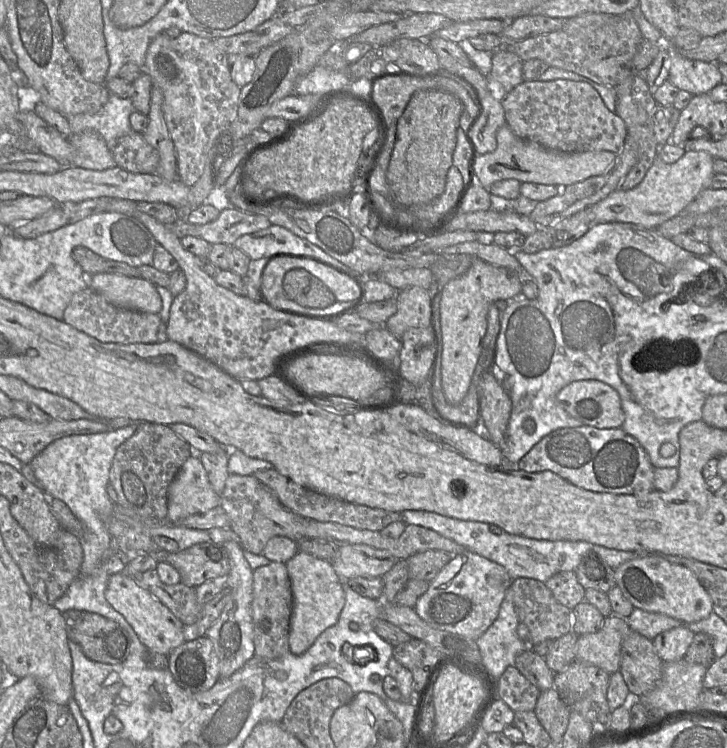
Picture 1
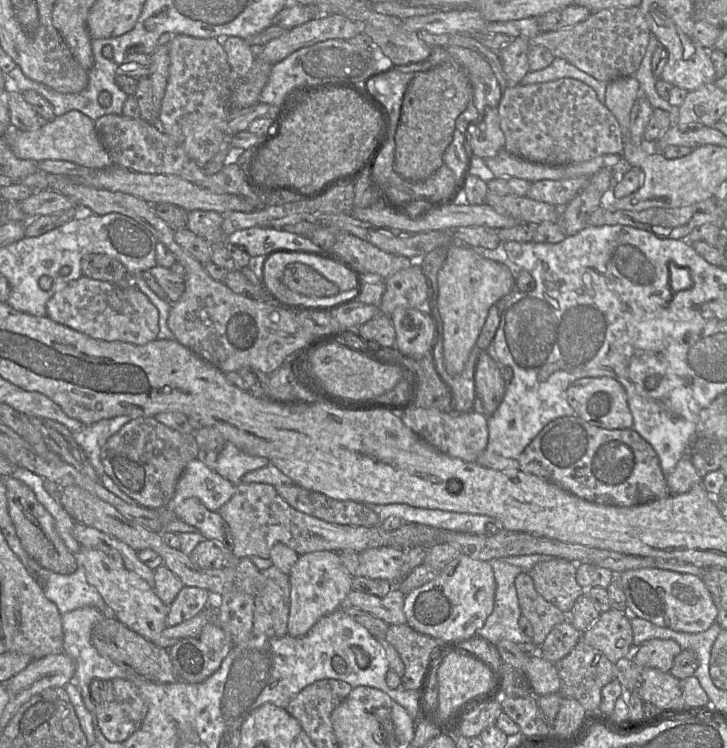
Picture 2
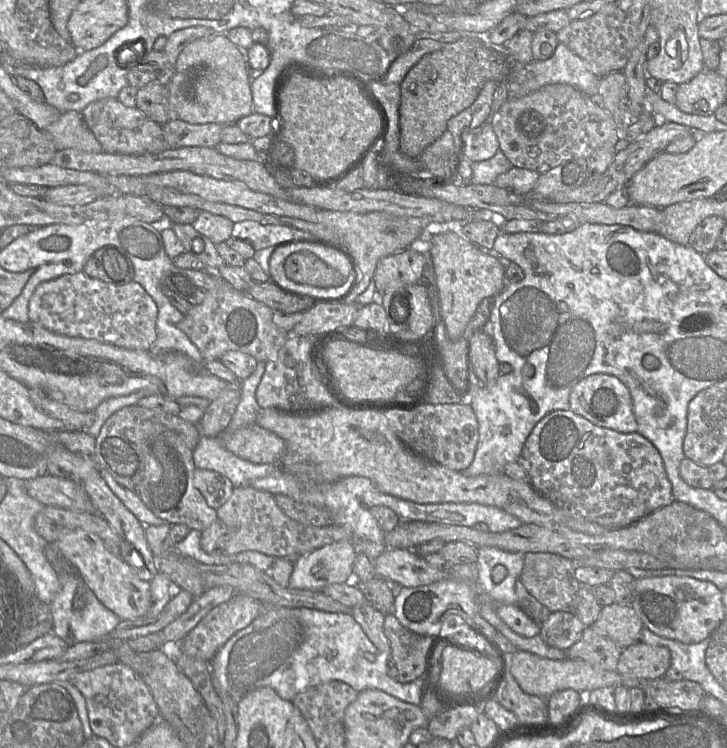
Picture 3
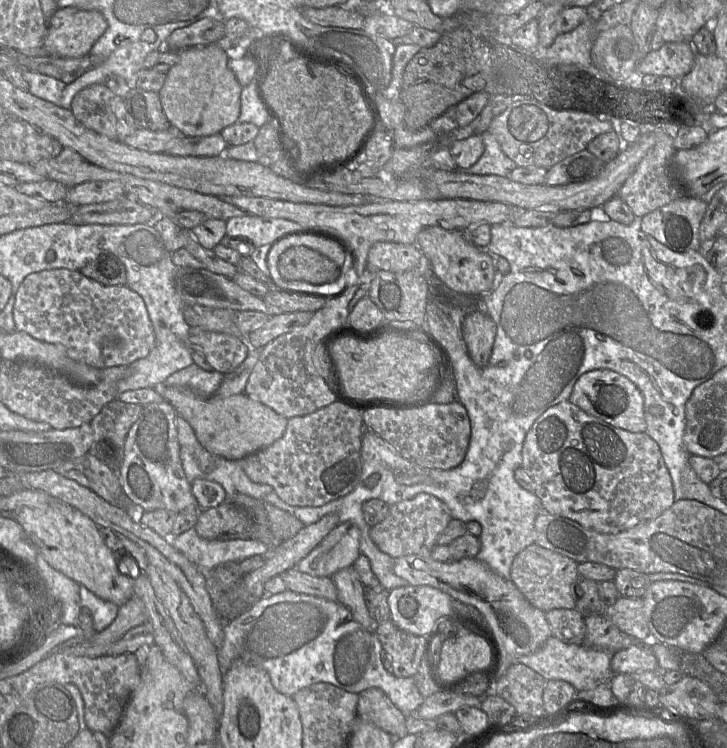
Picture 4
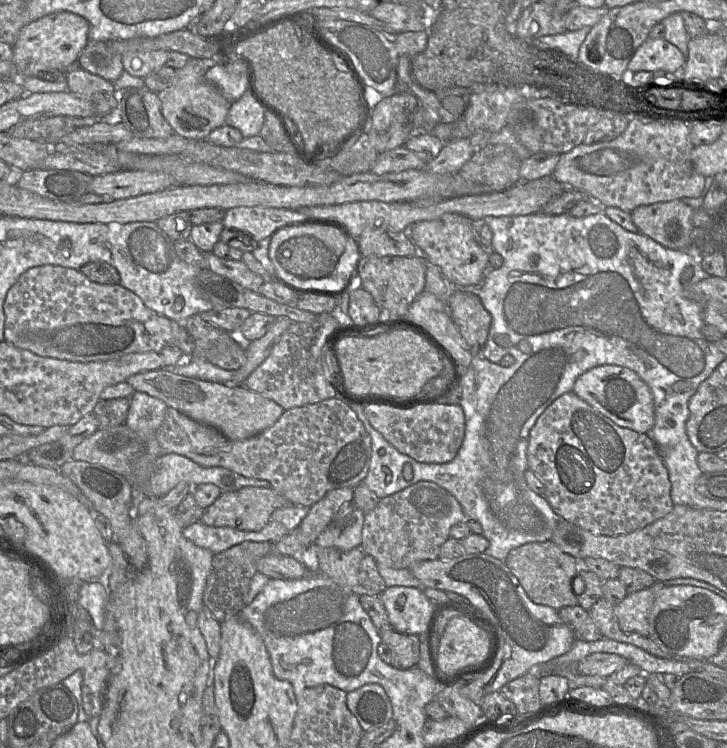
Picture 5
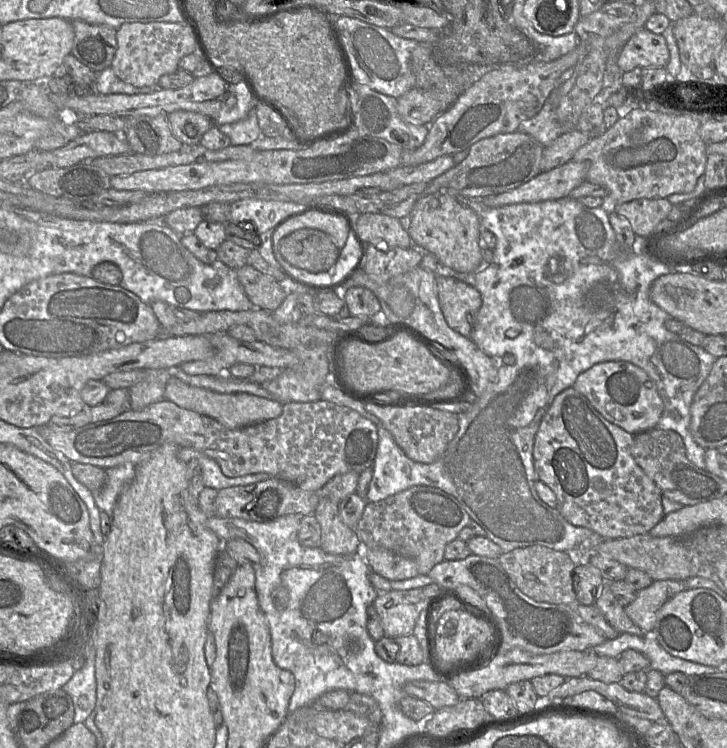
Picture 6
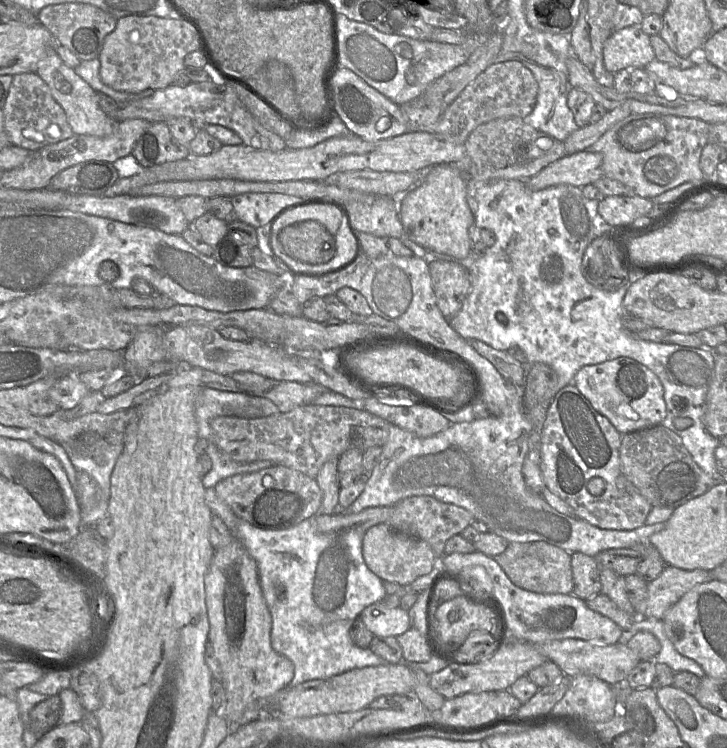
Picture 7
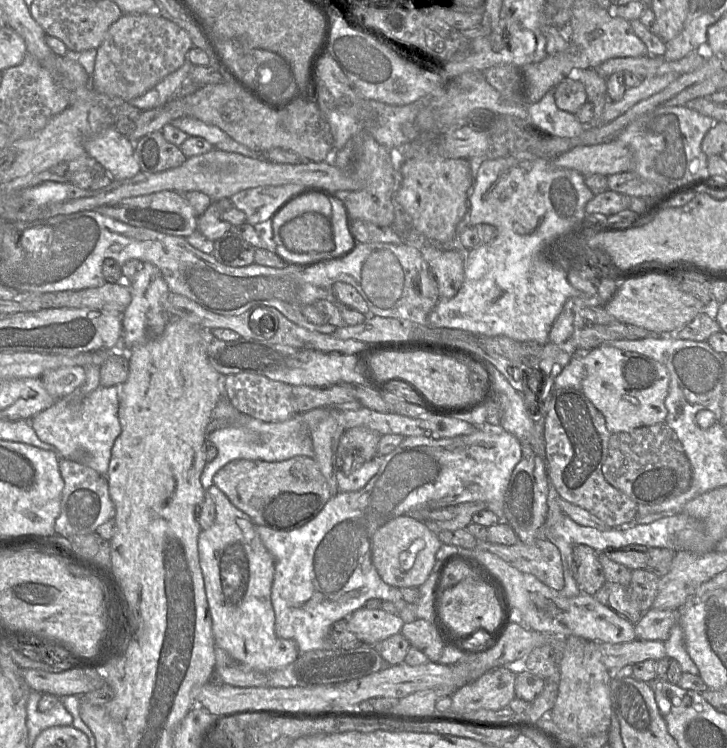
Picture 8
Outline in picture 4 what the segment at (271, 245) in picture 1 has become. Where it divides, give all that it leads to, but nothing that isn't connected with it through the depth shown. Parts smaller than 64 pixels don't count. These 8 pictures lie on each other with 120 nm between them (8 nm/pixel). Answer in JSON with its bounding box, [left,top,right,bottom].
[226,214,304,247]

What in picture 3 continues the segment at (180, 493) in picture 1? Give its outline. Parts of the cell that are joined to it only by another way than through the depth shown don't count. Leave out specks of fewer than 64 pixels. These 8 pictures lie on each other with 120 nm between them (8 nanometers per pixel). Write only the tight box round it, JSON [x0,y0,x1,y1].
[194,468,234,511]

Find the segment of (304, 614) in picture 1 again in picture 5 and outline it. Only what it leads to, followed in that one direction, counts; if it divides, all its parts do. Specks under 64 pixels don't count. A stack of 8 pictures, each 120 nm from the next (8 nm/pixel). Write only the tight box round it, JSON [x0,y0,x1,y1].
[315,501,365,551]

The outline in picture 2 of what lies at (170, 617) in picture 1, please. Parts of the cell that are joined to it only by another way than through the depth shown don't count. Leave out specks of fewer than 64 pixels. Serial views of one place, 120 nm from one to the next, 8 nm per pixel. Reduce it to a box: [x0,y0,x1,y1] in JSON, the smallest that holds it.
[73,546,169,641]

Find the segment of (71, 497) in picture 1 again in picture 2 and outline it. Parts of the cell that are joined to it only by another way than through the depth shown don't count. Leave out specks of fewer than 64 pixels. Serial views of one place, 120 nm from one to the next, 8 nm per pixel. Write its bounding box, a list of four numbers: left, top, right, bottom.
[73,416,131,477]

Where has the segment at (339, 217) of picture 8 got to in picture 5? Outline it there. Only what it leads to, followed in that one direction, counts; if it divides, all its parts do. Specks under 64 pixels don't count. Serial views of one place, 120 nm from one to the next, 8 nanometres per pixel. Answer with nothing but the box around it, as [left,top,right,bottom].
[269,226,362,292]

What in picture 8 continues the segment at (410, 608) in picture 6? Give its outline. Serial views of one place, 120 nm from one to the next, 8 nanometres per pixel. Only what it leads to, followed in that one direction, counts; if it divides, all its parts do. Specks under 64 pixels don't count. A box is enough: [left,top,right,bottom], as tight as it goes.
[343,607,404,646]

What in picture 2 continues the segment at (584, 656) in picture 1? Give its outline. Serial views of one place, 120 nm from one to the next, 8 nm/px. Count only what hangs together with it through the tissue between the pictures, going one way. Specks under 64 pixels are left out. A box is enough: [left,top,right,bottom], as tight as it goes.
[582,608,636,664]

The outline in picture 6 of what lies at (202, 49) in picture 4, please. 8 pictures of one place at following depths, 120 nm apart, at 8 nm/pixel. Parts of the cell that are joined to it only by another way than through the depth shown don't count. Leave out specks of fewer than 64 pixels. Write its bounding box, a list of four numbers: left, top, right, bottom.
[166,110,214,145]

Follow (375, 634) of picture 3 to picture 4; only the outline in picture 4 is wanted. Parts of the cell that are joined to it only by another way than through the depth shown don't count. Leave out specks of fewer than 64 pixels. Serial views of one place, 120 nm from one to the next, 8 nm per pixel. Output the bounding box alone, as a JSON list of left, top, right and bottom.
[331,566,378,633]

